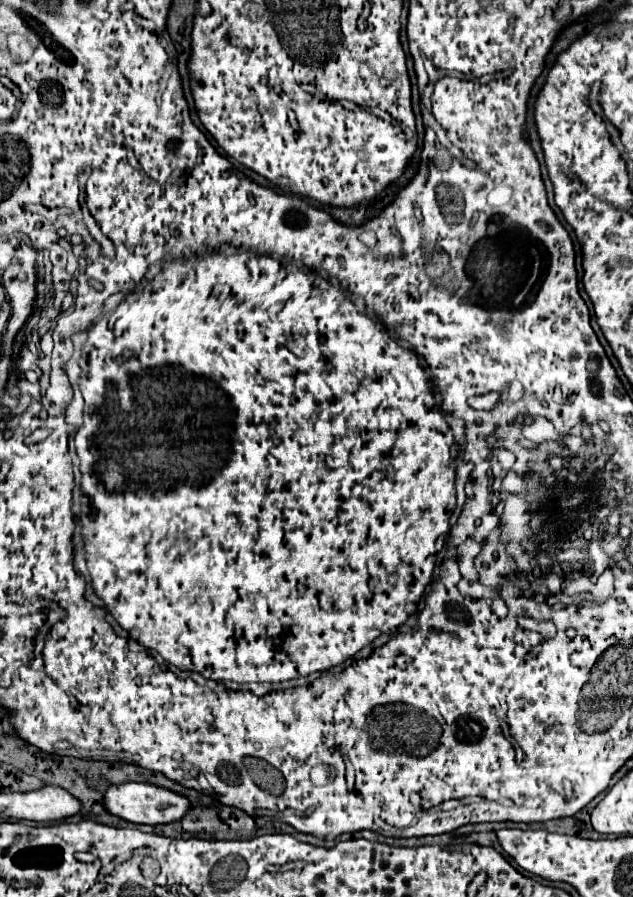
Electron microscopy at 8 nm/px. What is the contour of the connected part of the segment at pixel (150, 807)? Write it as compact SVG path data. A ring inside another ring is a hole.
M127 782L127 784L107 788L107 792L103 794L103 806L107 812L111 812L113 816L117 816L125 822L149 824L149 826L177 822L185 816L185 812L189 812L189 800L187 798L183 798L175 792L169 792L165 788L157 788L151 784L139 784L139 782Z

